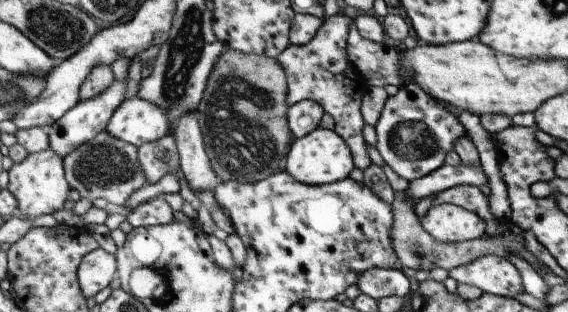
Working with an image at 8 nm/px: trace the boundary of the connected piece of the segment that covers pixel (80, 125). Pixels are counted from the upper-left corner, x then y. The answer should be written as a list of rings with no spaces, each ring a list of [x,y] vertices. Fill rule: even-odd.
[[[127,77],[122,80],[113,81],[113,85],[105,91],[101,91],[101,95],[89,99],[89,101],[80,100],[73,109],[69,109],[55,125],[45,127],[45,132],[50,137],[50,147],[59,153],[63,158],[67,157],[73,149],[81,147],[87,141],[93,141],[99,133],[107,130],[115,111],[126,102],[125,85]]]

